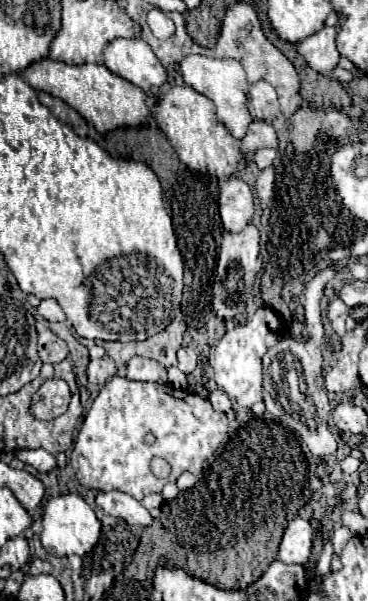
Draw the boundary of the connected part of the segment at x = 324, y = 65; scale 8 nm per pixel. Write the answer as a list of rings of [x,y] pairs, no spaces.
[[[323,27],[321,31],[297,43],[299,55],[303,55],[309,67],[319,71],[321,75],[331,75],[331,71],[335,69],[339,61],[339,53],[335,47],[335,35],[337,35],[335,27]]]

